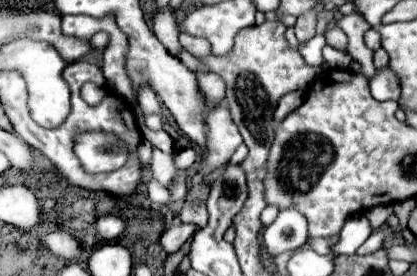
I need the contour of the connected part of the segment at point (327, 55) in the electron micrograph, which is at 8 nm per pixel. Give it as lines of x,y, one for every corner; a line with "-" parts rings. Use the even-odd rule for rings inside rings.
325,46
325,50
323,50
323,58
325,58
325,62
331,66
331,68
341,68
341,70
347,70
349,68
349,64
351,64
351,54
347,54
347,52
339,52
339,50
335,50
335,48
331,48
331,46

